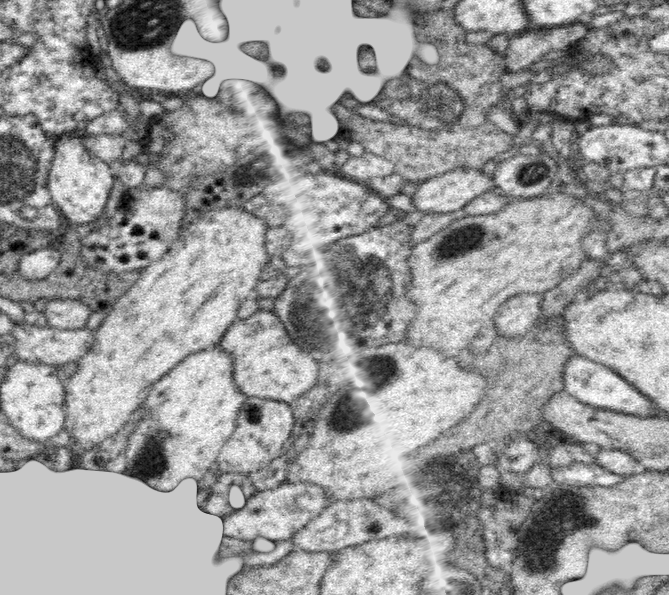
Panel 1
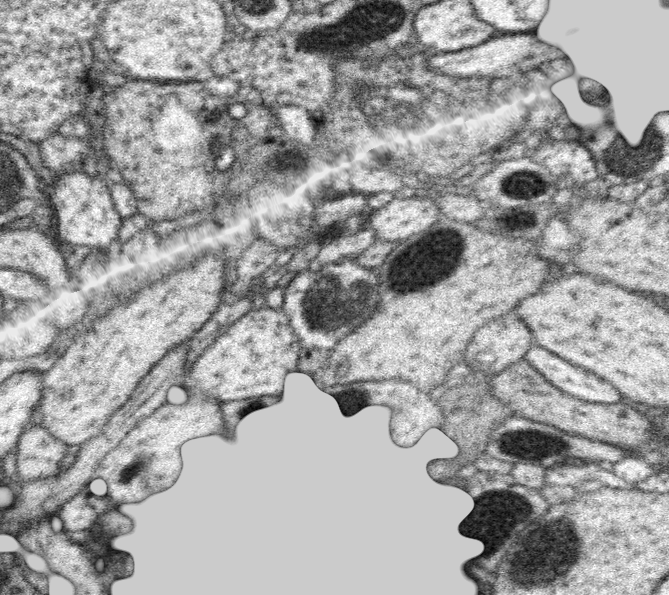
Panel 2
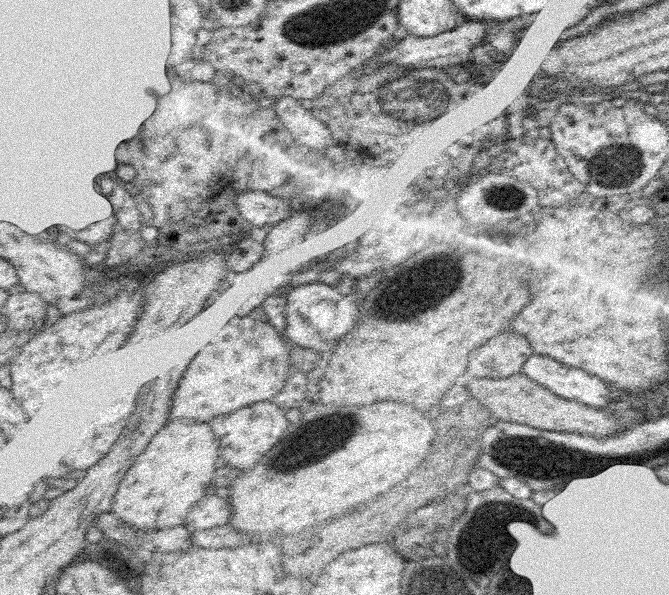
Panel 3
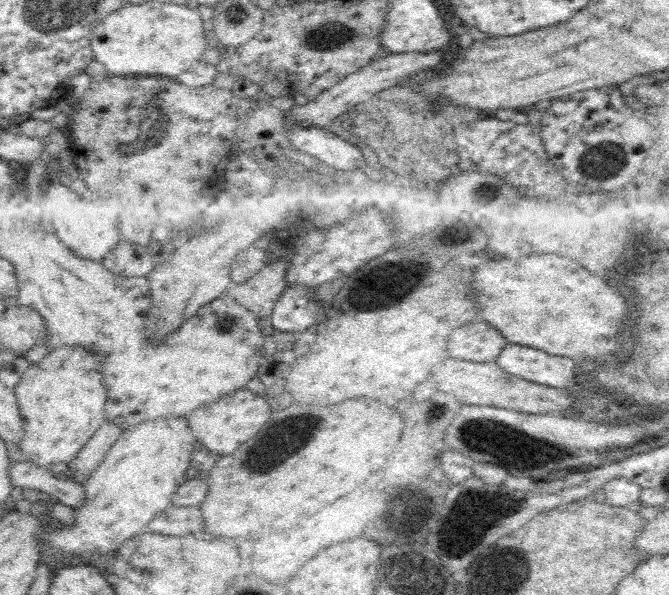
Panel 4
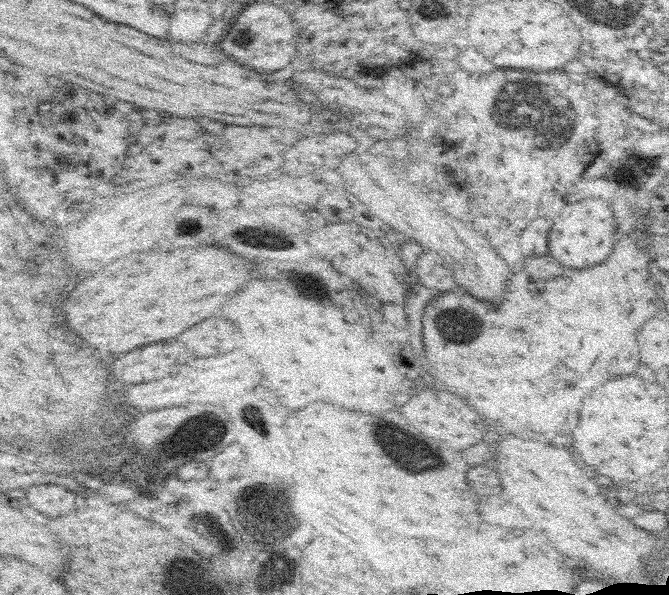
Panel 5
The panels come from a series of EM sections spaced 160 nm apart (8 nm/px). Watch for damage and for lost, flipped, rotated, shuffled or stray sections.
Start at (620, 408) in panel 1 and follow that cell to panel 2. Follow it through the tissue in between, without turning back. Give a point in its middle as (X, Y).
(589, 387)

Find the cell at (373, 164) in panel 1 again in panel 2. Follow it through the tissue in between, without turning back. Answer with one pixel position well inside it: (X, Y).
(370, 182)

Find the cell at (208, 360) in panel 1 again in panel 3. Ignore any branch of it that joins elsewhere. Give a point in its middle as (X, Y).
(170, 476)

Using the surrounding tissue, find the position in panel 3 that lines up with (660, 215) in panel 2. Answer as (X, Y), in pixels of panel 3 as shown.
(655, 221)

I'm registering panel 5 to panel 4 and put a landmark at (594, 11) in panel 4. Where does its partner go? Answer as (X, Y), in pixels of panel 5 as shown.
(68, 3)

